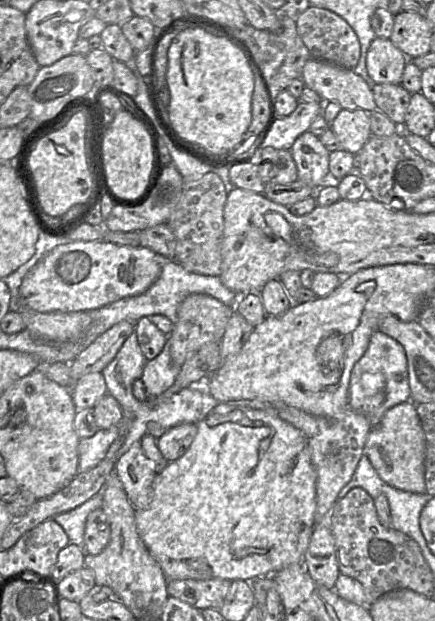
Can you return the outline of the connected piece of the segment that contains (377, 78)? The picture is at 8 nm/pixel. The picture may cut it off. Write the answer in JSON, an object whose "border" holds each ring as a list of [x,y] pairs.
{"border":[[[376,37],[367,52],[366,68],[375,84],[401,84],[407,62],[390,39]]]}

